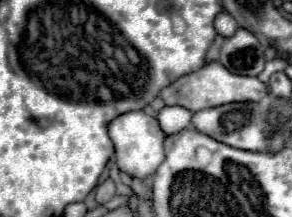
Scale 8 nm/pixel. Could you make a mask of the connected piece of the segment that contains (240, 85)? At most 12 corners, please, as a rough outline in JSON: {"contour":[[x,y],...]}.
{"contour":[[215,61],[161,91],[193,113],[269,95],[257,77]]}

